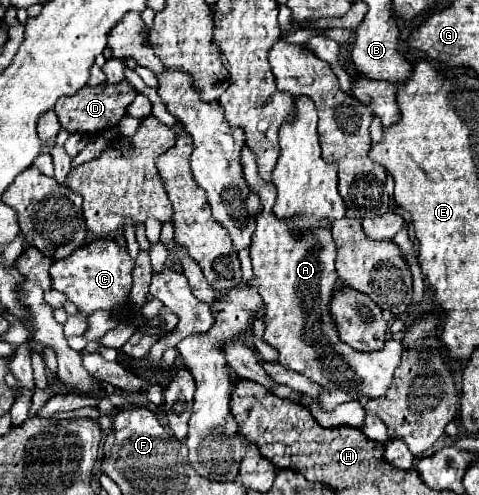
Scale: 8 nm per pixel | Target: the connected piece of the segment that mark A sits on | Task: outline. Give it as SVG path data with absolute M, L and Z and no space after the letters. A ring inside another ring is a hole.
M246 144L242 146L240 162L248 188L256 190L262 204L260 212L256 214L256 232L250 244L250 258L258 292L266 304L264 340L278 350L278 362L284 368L296 370L324 386L324 392L318 398L324 410L334 410L338 404L358 400L360 396L382 396L392 384L394 370L400 366L402 344L386 342L378 352L358 352L332 332L336 328L328 314L328 302L338 274L334 268L336 246L330 234L330 222L320 222L320 226L296 234L288 218L282 220L274 214L276 186L260 178L256 154ZM340 366L346 366L350 376L342 376Z

